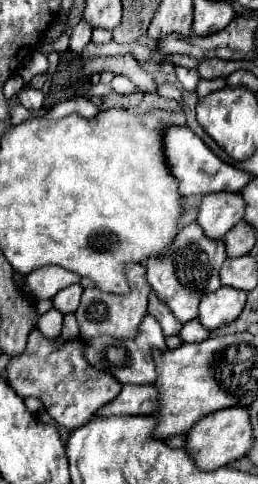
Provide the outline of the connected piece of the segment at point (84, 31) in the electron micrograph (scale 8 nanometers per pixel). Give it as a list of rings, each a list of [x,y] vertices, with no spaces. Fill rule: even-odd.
[[[80,21],[80,23],[74,27],[72,35],[70,35],[70,49],[72,49],[74,53],[84,53],[86,45],[90,43],[90,35],[92,35],[92,27],[88,27],[88,23]]]

